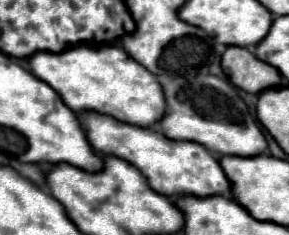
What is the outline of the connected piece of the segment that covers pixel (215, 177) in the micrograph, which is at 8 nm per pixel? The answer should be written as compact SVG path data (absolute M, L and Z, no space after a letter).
M86 113L82 117L82 127L88 135L88 141L100 155L106 155L106 157L114 155L118 159L132 163L148 179L148 185L160 195L212 197L212 195L230 191L230 181L224 169L220 167L218 157L198 143L174 141L174 139L162 137L162 133L158 133L158 129L154 127L146 127L146 129L134 127L100 113Z

